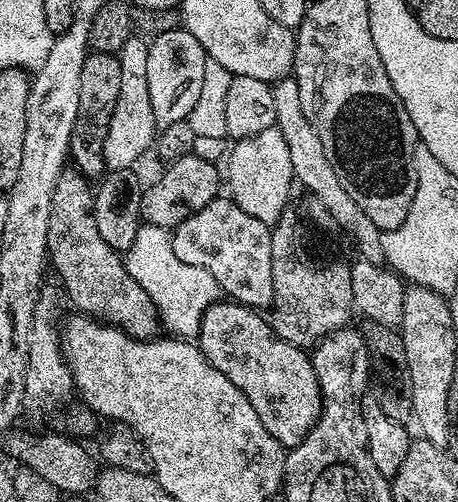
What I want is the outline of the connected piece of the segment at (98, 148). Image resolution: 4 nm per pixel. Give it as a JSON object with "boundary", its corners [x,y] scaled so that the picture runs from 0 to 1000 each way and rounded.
{"boundary":[[[199,102],[175,139],[175,211],[166,251],[157,259],[151,309],[159,333],[190,355],[221,353],[234,341],[227,275],[236,275],[236,251],[245,243],[245,219],[253,219],[253,195],[262,195],[262,124],[255,110]]]}

